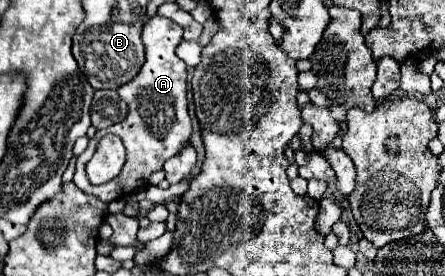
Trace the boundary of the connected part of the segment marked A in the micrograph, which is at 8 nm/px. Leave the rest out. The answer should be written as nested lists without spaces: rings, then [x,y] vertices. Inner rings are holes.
[[[153,16],[145,28],[143,28],[143,44],[147,52],[147,60],[141,68],[141,72],[125,86],[121,86],[117,92],[125,102],[129,104],[129,114],[123,122],[97,130],[97,134],[89,140],[87,150],[77,158],[77,172],[75,172],[75,184],[87,192],[95,194],[103,202],[113,202],[117,198],[123,198],[131,194],[133,190],[145,188],[149,184],[149,176],[157,170],[163,168],[165,160],[175,156],[179,150],[189,144],[191,138],[191,118],[187,112],[187,64],[175,54],[177,44],[183,40],[183,28],[163,16]],[[105,134],[117,134],[127,150],[127,162],[119,176],[115,176],[111,182],[103,186],[87,186],[87,176],[85,176],[85,164],[95,152],[97,142]]]

